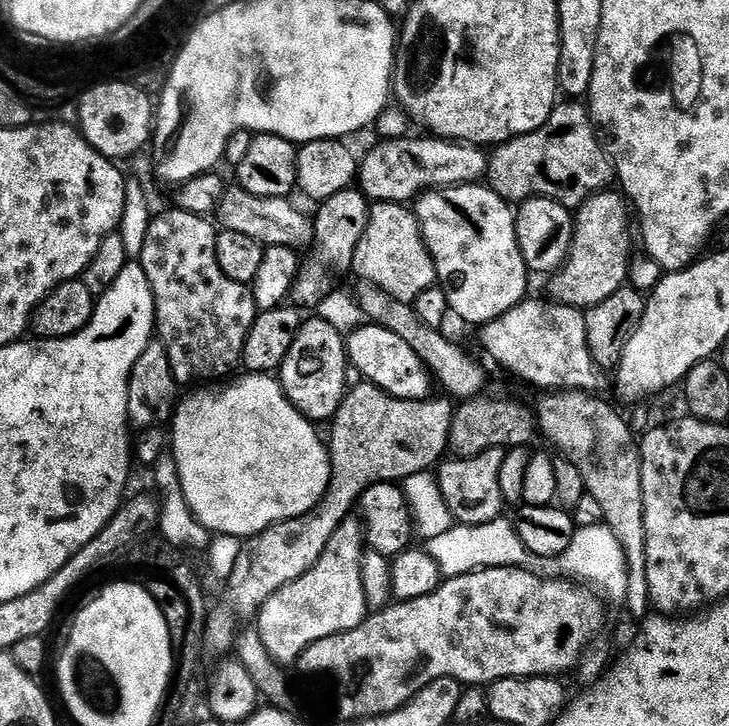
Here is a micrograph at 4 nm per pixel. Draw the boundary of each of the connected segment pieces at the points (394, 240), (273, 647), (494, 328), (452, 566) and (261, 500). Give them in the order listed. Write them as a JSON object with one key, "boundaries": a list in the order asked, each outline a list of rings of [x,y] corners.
{"boundaries":[[[[376,206],[369,211],[368,225],[354,250],[351,267],[356,268],[358,275],[365,276],[371,287],[381,288],[404,304],[412,304],[423,291],[437,283],[436,267],[420,233],[416,213],[408,206]]],[[[349,518],[340,524],[338,530],[334,530],[326,550],[322,550],[322,558],[318,558],[318,562],[314,562],[314,566],[310,566],[310,570],[302,574],[302,578],[284,584],[274,594],[270,594],[270,598],[266,598],[255,617],[254,628],[258,633],[258,639],[263,642],[276,664],[295,665],[316,640],[333,636],[336,632],[354,630],[363,622],[365,616],[369,615],[368,596],[364,593],[364,572],[360,569],[360,559],[364,556],[364,550],[366,551],[365,529],[355,520],[356,525],[354,520]]],[[[548,298],[532,299],[521,300],[518,306],[479,329],[480,344],[488,351],[489,358],[509,368],[518,379],[536,388],[544,388],[540,390],[599,393],[605,373],[590,354],[584,312]]],[[[507,519],[491,520],[475,525],[453,525],[438,537],[429,538],[426,551],[437,562],[443,577],[464,576],[481,568],[527,568],[533,569],[536,557],[520,538],[515,525]]],[[[244,374],[241,380],[233,379],[231,382],[221,383],[219,386],[200,386],[188,397],[181,399],[176,405],[176,411],[172,414],[170,427],[172,427],[172,436],[170,432],[170,451],[176,458],[178,474],[180,475],[182,490],[185,492],[186,502],[189,504],[193,514],[209,529],[212,534],[220,533],[222,535],[232,535],[237,538],[247,538],[257,536],[262,530],[274,526],[283,520],[305,516],[307,512],[312,511],[324,495],[328,493],[328,484],[332,481],[332,461],[330,459],[329,449],[320,441],[320,436],[316,433],[317,425],[308,417],[303,416],[301,412],[294,407],[280,387],[279,379],[273,378],[268,374]]]]}

